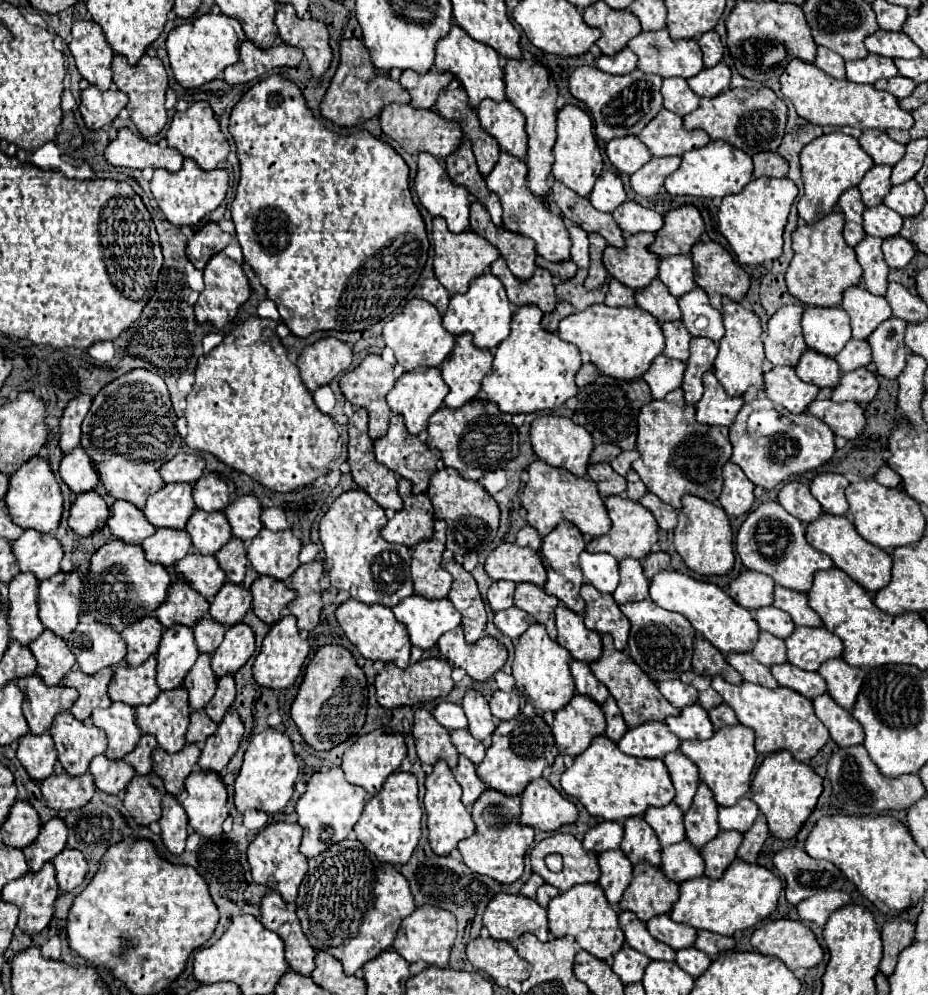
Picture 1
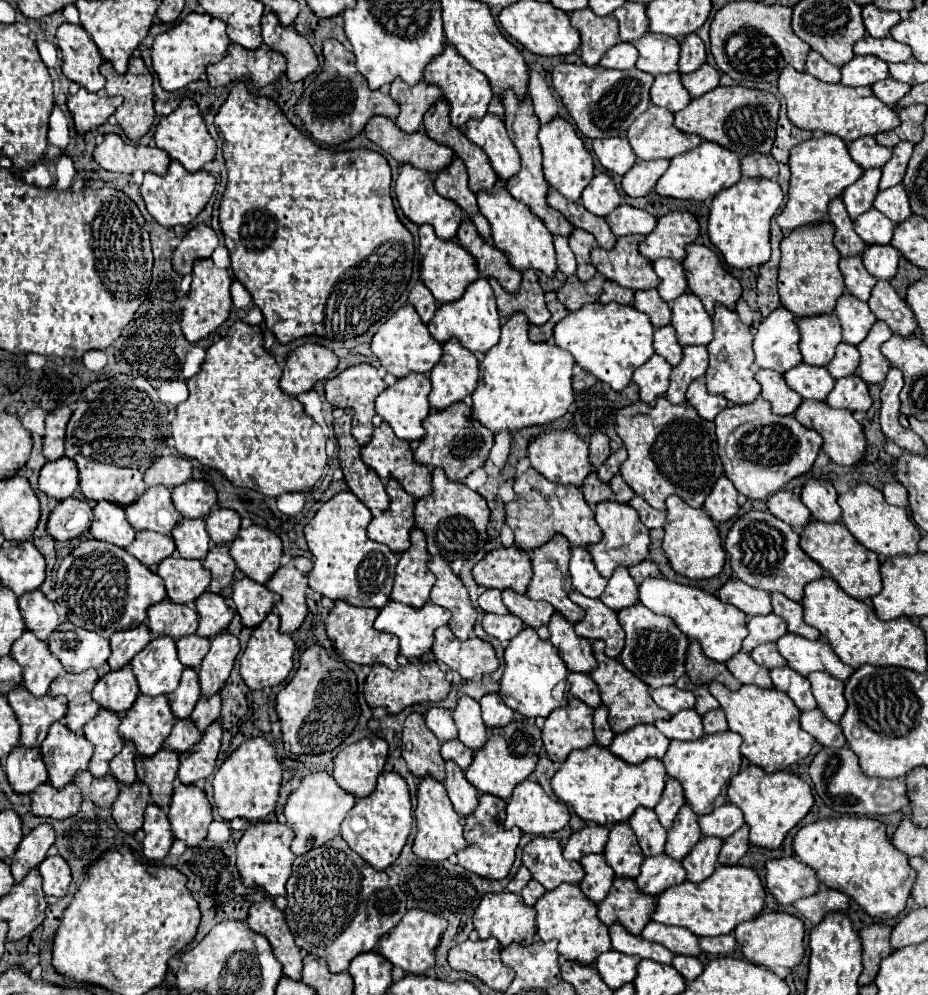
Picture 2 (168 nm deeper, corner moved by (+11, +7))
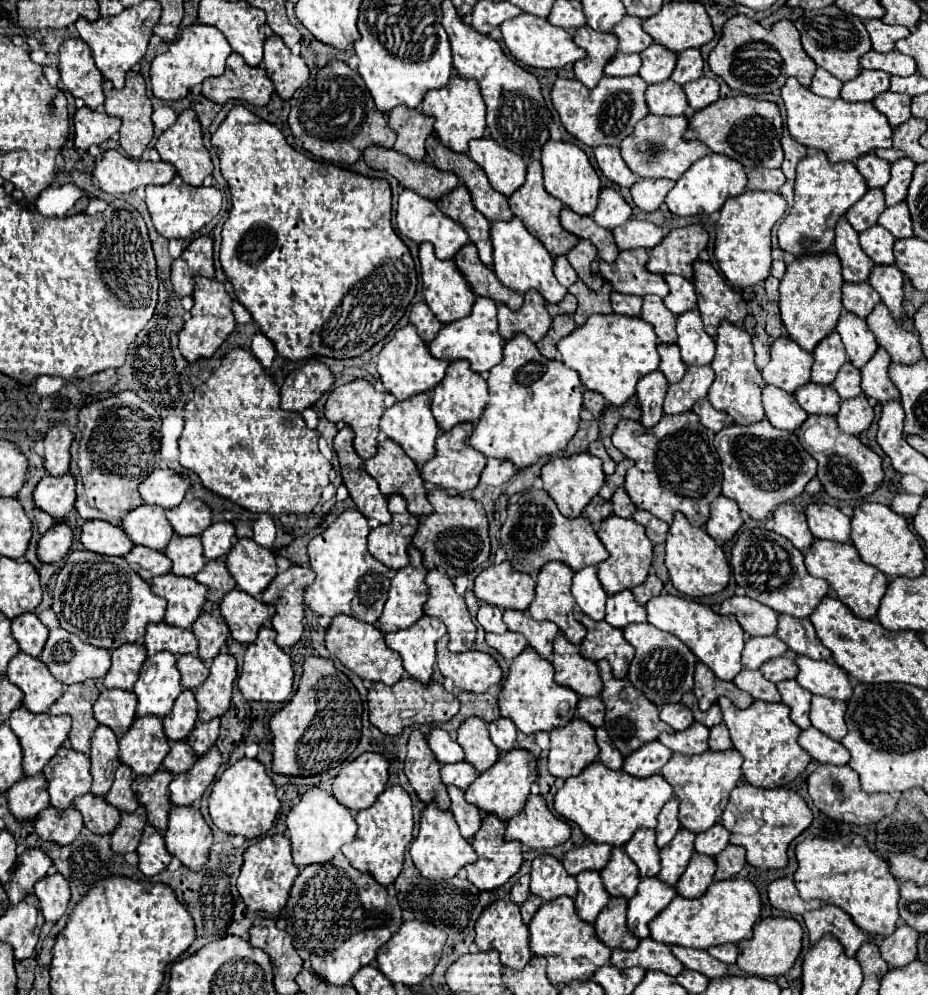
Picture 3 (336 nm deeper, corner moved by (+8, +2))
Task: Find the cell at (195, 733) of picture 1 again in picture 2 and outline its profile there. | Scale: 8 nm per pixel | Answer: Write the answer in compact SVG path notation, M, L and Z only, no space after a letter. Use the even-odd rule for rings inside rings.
M185 718L185 720L177 720L177 724L173 726L171 734L165 740L165 748L185 754L199 740L201 740L201 732L197 732L197 726L189 718Z

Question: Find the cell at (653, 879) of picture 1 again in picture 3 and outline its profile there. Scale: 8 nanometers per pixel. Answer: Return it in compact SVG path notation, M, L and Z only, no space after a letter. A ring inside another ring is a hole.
M620 897L610 899L606 907L600 911L598 919L594 921L596 937L610 949L632 951L638 945L638 939L626 927L626 909L628 909L626 899Z

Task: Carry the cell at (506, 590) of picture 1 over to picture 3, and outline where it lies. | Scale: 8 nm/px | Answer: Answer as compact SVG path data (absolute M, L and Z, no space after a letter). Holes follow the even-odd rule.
M482 605L478 615L476 615L478 623L482 625L482 629L486 633L506 633L506 625L502 621L502 611L498 607L492 607L492 605Z

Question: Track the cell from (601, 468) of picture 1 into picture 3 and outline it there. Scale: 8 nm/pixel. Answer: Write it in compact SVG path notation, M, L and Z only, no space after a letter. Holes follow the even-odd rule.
M594 497L592 503L586 507L586 517L592 525L598 525L600 521L604 521L610 515L612 515L612 503L604 501L600 497Z

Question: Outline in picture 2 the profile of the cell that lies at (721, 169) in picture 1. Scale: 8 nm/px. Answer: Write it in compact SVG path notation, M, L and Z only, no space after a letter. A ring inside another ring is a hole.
M703 140L691 152L683 152L681 156L673 158L667 172L657 182L655 192L661 194L661 196L673 196L673 198L681 198L681 200L683 198L711 200L717 192L733 186L739 180L739 176L741 176L739 156L735 152L729 152L727 148L721 148L719 144Z

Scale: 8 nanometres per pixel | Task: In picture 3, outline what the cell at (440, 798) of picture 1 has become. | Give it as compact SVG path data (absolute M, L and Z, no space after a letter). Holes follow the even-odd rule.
M430 803L422 813L420 831L418 831L418 837L410 845L410 855L412 855L412 861L414 861L416 869L420 871L420 875L424 875L428 881L450 879L462 867L474 863L478 859L472 845L460 835L452 813L450 811L440 811L434 803Z

